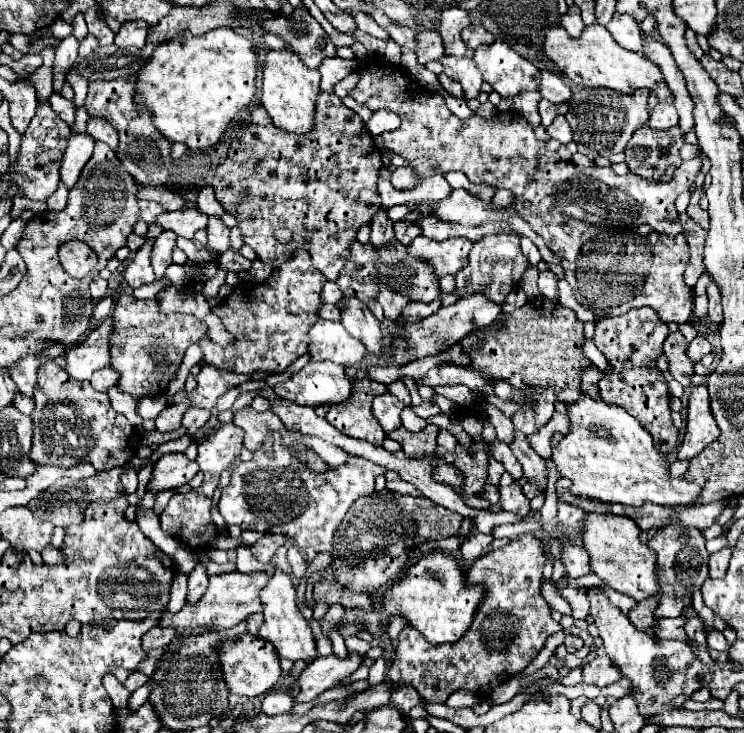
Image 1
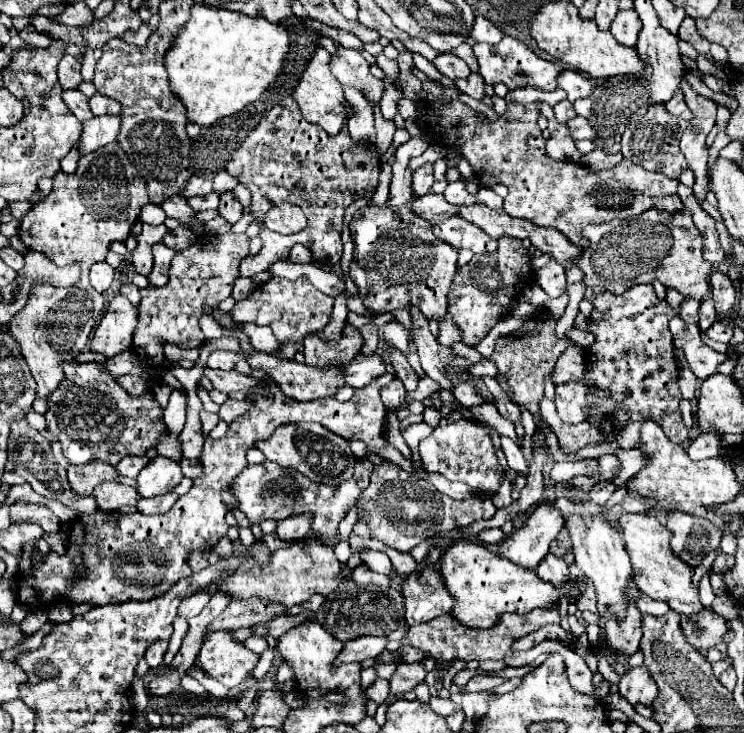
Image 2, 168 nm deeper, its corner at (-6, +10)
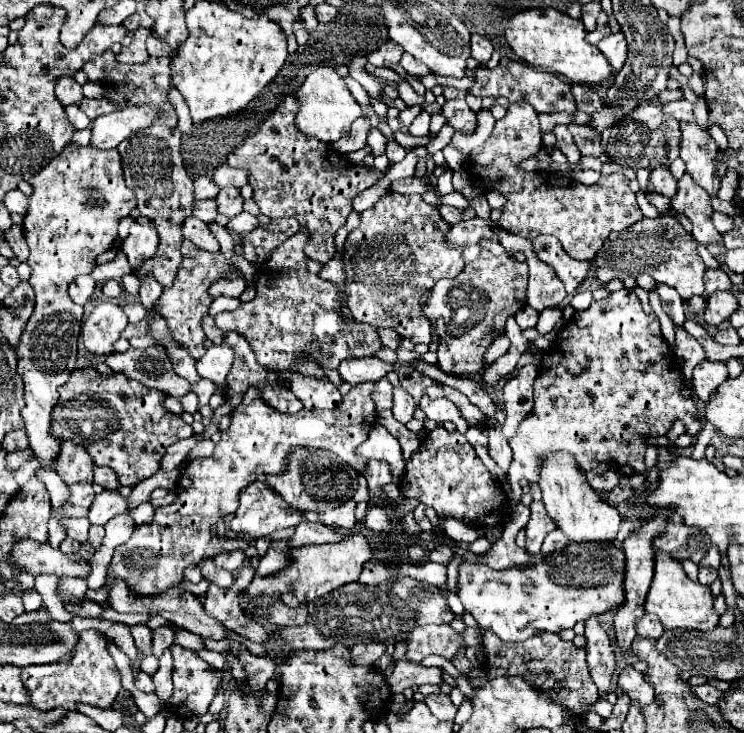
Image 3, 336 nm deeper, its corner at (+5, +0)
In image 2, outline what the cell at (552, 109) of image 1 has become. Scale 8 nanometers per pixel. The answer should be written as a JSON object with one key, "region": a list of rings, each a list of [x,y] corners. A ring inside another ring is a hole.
{"region":[[[565,99],[565,101],[559,101],[555,107],[553,107],[553,111],[555,111],[555,119],[559,121],[559,123],[565,123],[567,119],[573,119],[577,113],[575,113],[575,109],[573,109],[573,105]]]}

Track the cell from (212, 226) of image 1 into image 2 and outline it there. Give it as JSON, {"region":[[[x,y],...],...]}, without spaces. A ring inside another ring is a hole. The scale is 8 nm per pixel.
{"region":[[[221,193],[221,205],[219,205],[217,211],[231,225],[235,225],[241,219],[241,215],[243,215],[243,207],[233,197],[233,193]]]}

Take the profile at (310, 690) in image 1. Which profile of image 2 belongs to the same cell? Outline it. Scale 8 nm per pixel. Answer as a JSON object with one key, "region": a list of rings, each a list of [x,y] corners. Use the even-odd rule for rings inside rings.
{"region":[[[357,637],[343,645],[341,653],[333,661],[335,667],[343,663],[361,663],[365,659],[377,659],[387,645],[387,637]]]}

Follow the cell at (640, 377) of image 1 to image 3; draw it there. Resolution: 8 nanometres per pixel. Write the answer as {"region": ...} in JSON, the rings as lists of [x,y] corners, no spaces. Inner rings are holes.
{"region":[[[614,291],[608,299],[594,301],[586,311],[578,311],[558,329],[546,357],[540,359],[538,377],[534,379],[532,419],[526,419],[524,427],[520,427],[520,435],[510,439],[514,459],[508,469],[508,481],[512,489],[508,497],[509,505],[520,502],[521,496],[517,496],[517,489],[520,489],[518,483],[522,479],[536,483],[536,455],[542,455],[544,451],[568,449],[572,455],[576,455],[576,461],[580,467],[584,467],[584,471],[592,471],[596,475],[606,471],[616,471],[618,475],[646,473],[648,469],[644,455],[640,455],[646,439],[666,435],[674,421],[682,421],[686,433],[692,437],[696,437],[702,429],[700,411],[694,399],[680,395],[684,383],[682,367],[660,333],[658,317],[642,309],[642,303],[634,291]]]}

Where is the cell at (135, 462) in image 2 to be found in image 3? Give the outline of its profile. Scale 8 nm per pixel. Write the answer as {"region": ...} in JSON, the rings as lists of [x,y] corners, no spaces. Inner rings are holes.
{"region":[[[94,467],[94,483],[98,483],[104,489],[120,487],[120,483],[116,479],[116,473],[112,469],[108,469],[108,467]]]}

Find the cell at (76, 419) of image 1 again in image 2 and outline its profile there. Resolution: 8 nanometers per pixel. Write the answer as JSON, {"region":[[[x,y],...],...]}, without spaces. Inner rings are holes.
{"region":[[[63,361],[63,381],[47,397],[49,407],[45,413],[47,431],[61,443],[63,455],[71,465],[85,465],[91,461],[103,461],[117,465],[125,455],[143,455],[157,443],[157,437],[165,431],[163,411],[151,395],[145,399],[133,399],[127,391],[103,369],[99,363],[71,363]]]}

